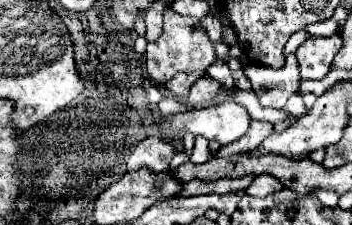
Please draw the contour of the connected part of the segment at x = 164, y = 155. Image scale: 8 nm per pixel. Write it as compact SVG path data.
M148 137L132 149L126 167L128 171L136 171L144 167L144 169L152 169L154 173L160 173L168 169L168 163L174 157L174 153L176 147L172 145L172 141L162 137Z

